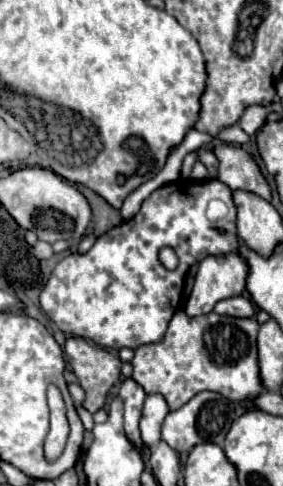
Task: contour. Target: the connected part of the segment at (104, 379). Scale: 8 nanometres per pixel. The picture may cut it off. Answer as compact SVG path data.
M69 337L64 345L64 354L77 377L77 381L87 393L83 407L95 413L105 407L111 387L121 377L121 359L113 351L89 345L81 337Z

